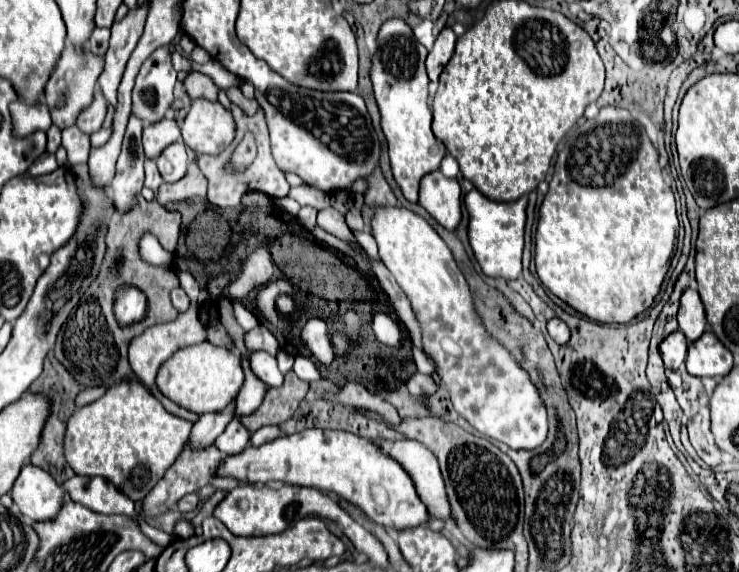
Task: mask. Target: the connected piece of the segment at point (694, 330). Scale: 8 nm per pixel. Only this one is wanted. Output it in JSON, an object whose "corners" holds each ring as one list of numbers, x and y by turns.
{"corners":[[685,289,681,297,681,307,679,307,679,329,683,335,687,335,689,341,697,341,705,329,707,329,707,319,705,319,705,309,699,299,699,293,695,289]]}

